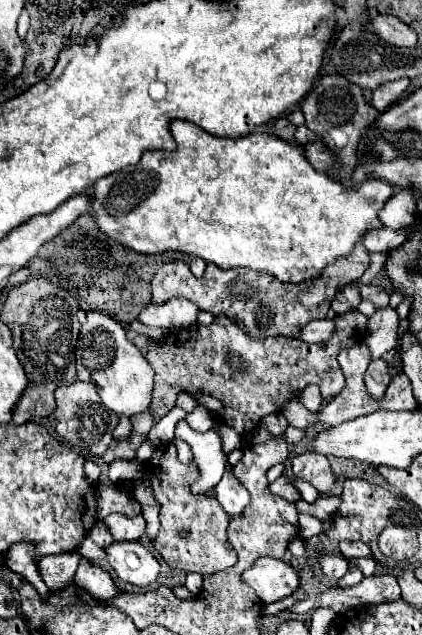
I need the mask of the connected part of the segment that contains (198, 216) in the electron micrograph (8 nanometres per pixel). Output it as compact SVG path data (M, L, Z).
M172 122L170 124L172 136L178 144L178 148L174 152L144 152L142 160L136 168L124 170L124 172L116 172L110 176L104 176L96 182L94 186L94 202L92 202L92 214L96 218L96 224L100 226L100 230L104 234L108 234L110 238L122 242L124 246L140 252L140 254L162 254L166 250L176 250L176 252L184 252L190 256L198 256L206 262L214 262L216 266L228 270L228 268L252 268L252 270L264 270L274 274L276 278L280 278L282 282L294 282L300 284L306 278L316 278L322 274L322 270L328 264L334 264L338 258L344 258L348 254L352 254L356 242L360 242L366 234L366 230L370 228L384 228L384 224L378 218L378 212L384 208L384 204L390 200L390 196L394 194L394 186L388 186L384 182L378 180L368 180L362 182L358 186L344 186L340 180L330 178L326 172L318 172L306 158L304 154L304 146L298 142L286 142L274 134L266 134L266 132L252 132L244 138L232 140L232 138L216 138L212 134L206 134L202 128L194 126L192 122Z

